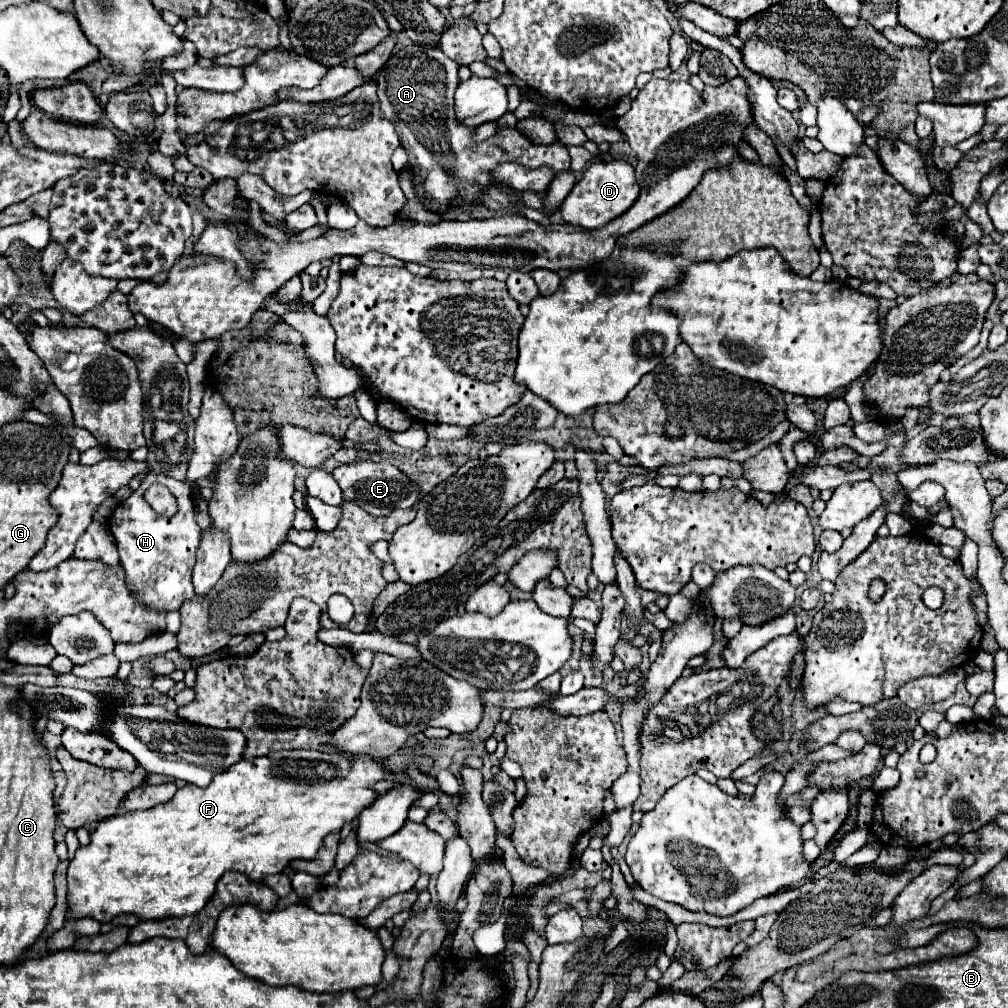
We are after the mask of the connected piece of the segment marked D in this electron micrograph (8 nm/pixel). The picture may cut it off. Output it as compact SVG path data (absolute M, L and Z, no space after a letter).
M624 159L596 161L584 171L582 179L572 187L572 191L560 205L560 213L566 223L572 223L584 229L598 229L608 221L620 217L622 213L626 213L638 199L638 193L640 193L640 185L628 161Z

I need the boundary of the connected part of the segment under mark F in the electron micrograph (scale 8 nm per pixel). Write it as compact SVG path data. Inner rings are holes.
M294 749L294 751L276 751L264 757L256 757L256 759L246 759L246 761L238 761L236 765L232 765L232 769L226 769L224 773L218 773L216 777L212 777L208 787L198 787L198 785L186 785L182 789L178 789L178 793L172 797L172 801L164 803L164 805L156 805L152 809L146 811L132 811L132 813L120 813L116 817L108 817L106 821L100 821L96 831L92 833L92 841L86 847L80 847L74 855L74 859L70 861L68 867L68 917L92 917L100 923L110 923L114 917L118 915L136 915L140 921L150 921L150 919L164 919L164 917L184 917L184 915L196 915L206 901L212 897L214 889L216 889L216 881L226 873L226 871L238 871L238 873L246 873L250 879L264 879L266 875L274 875L280 873L292 859L312 859L316 857L322 839L328 833L338 833L342 829L344 823L350 823L354 817L358 817L358 813L372 805L374 799L378 797L372 791L372 785L384 777L388 777L390 773L386 769L382 769L382 765L378 761L374 761L372 757L362 757L356 755L356 759L348 761L346 757L340 755L328 755L328 753L320 753L320 751L306 751L306 749Z

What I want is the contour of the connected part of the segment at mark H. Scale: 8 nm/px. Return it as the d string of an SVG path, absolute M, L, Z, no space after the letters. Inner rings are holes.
M148 473L142 479L140 489L122 501L108 517L108 527L114 535L120 553L120 565L126 571L128 585L146 607L176 611L184 601L194 597L192 565L196 561L196 549L200 543L200 527L194 519L192 489L186 483L176 481L164 473ZM152 483L162 483L174 493L180 511L172 519L156 515L154 509L144 501L144 491Z

